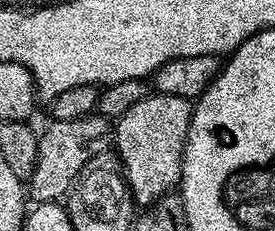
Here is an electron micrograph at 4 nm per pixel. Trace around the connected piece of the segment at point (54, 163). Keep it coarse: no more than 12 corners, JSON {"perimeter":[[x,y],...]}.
{"perimeter":[[92,114],[52,119],[29,181],[35,202],[62,201],[113,144]]}

